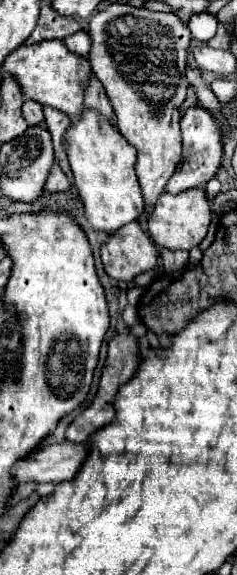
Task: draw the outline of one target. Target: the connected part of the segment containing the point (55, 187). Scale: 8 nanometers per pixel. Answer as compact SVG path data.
M54 162L52 170L50 170L50 176L48 176L46 184L44 184L44 192L52 194L52 192L66 192L66 190L70 190L70 182L64 176L64 172L60 170L58 162Z

